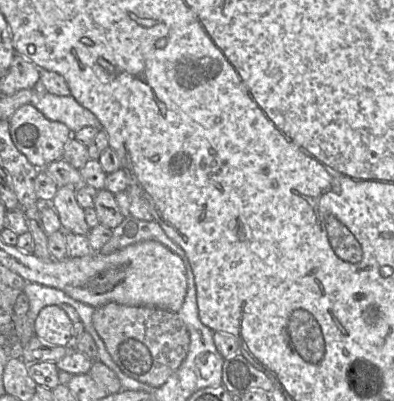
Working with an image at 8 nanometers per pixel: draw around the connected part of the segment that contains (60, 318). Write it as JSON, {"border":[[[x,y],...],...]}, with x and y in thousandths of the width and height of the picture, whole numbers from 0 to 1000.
{"border":[[[142,761],[112,766],[86,805],[86,838],[147,863],[188,868],[185,803]]]}

